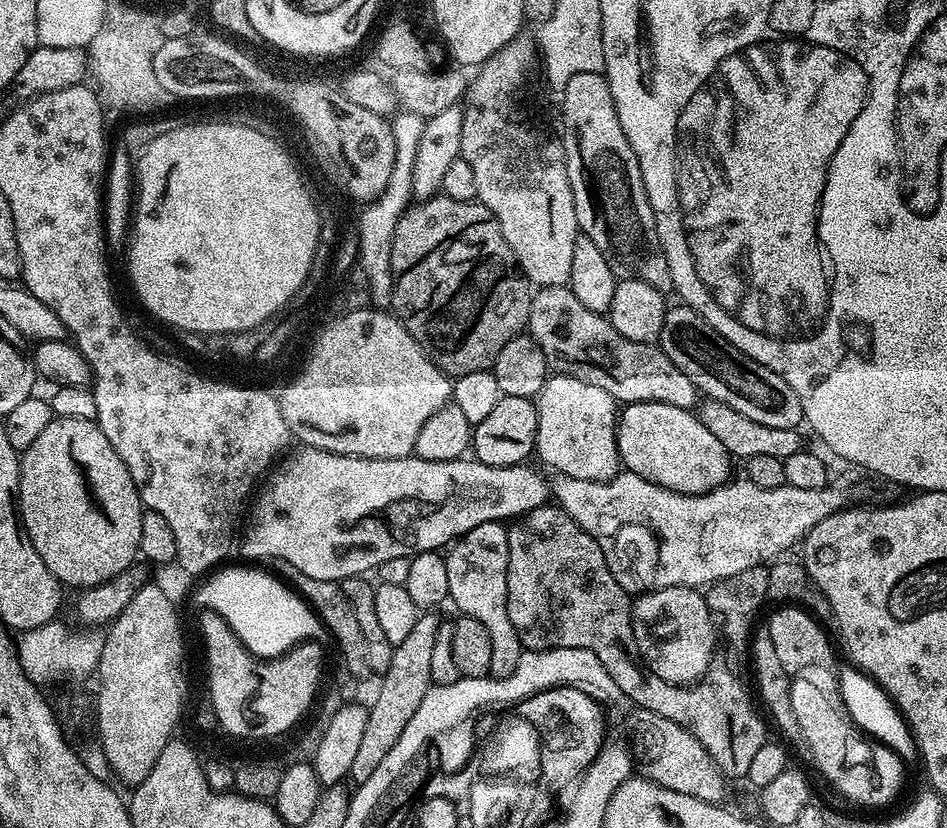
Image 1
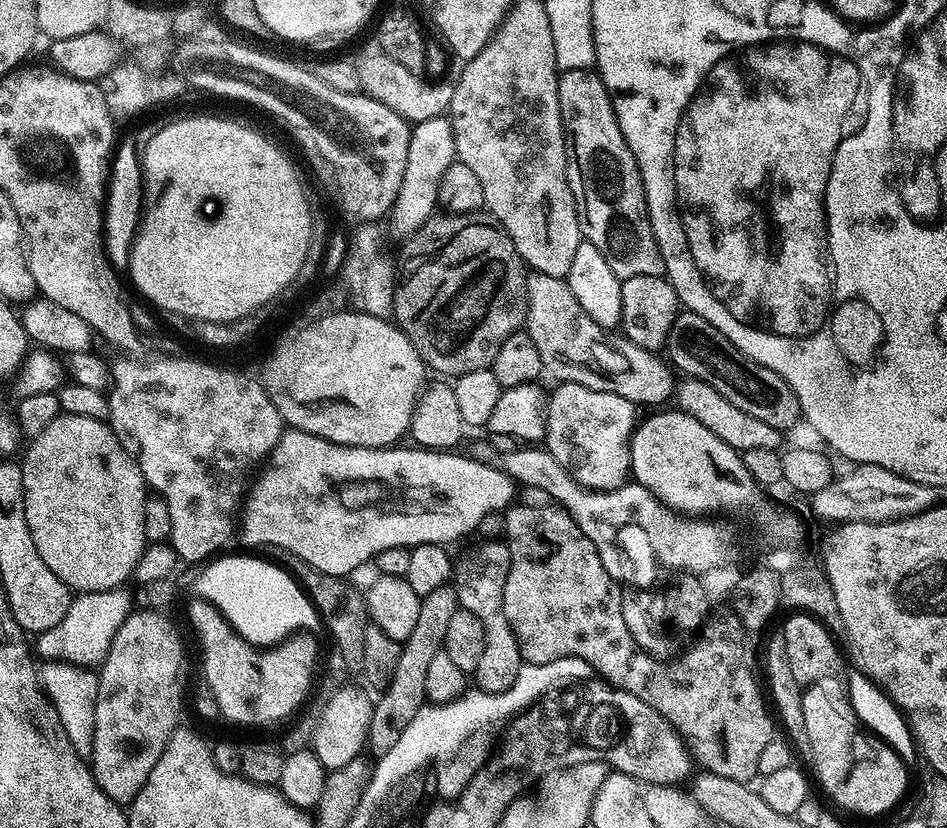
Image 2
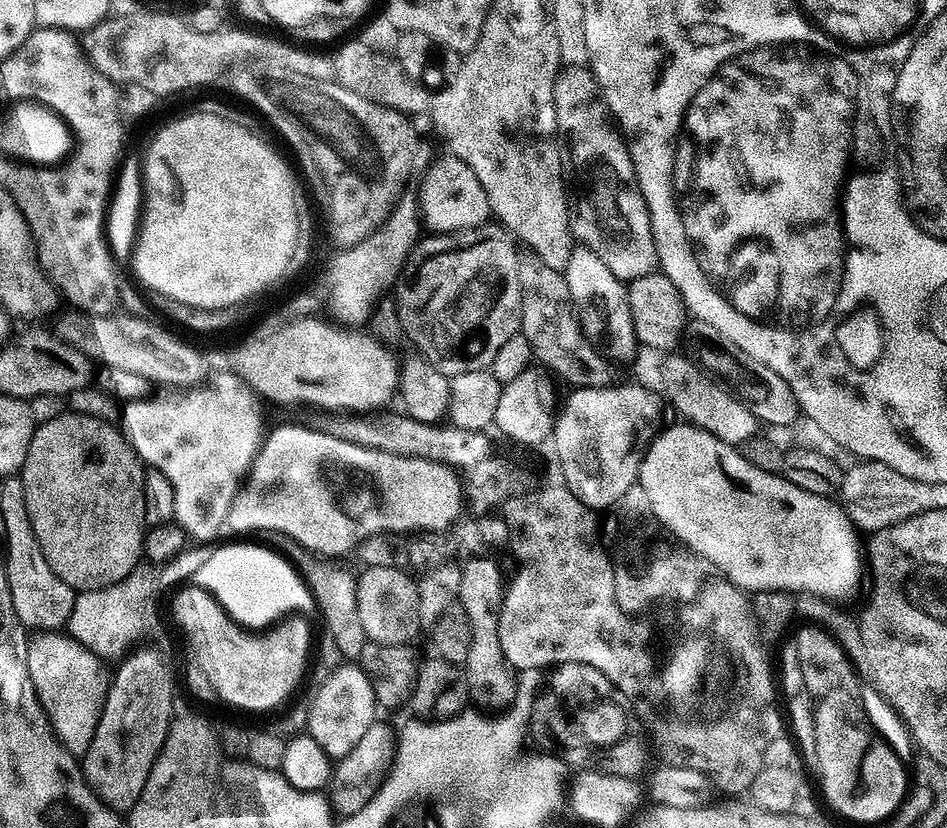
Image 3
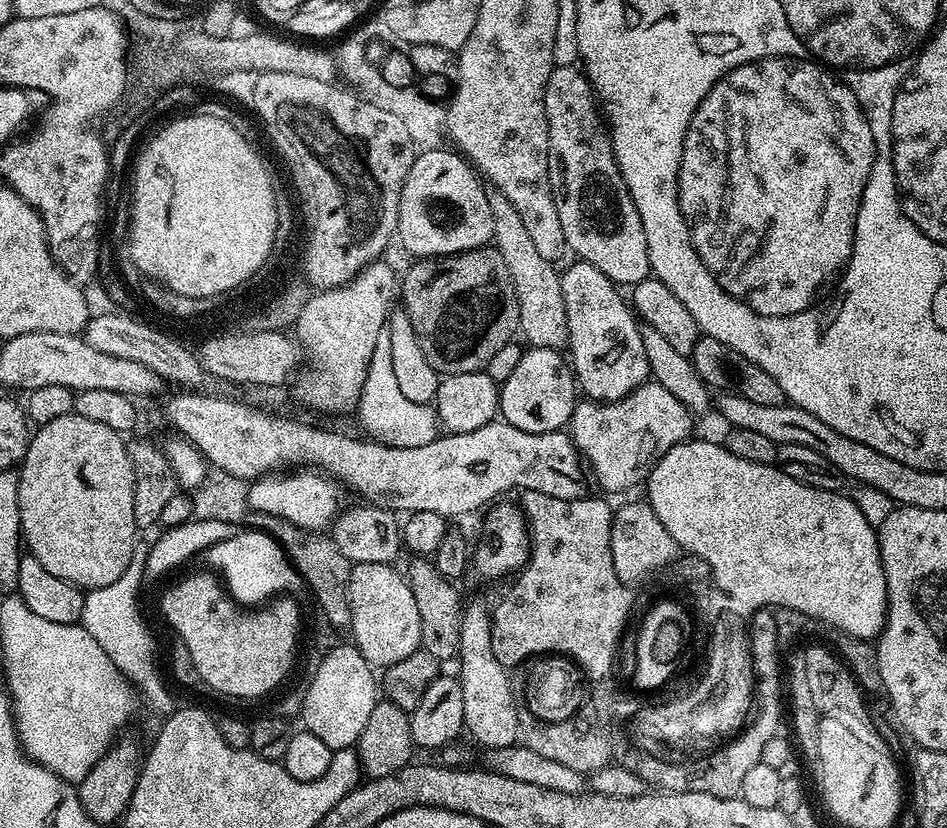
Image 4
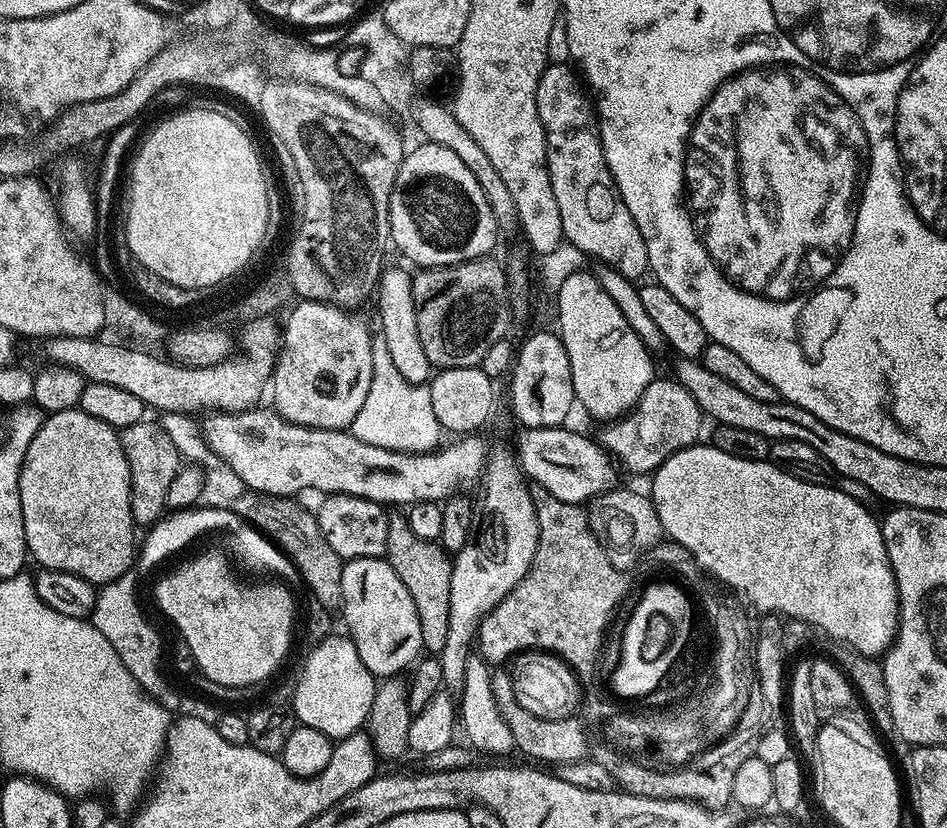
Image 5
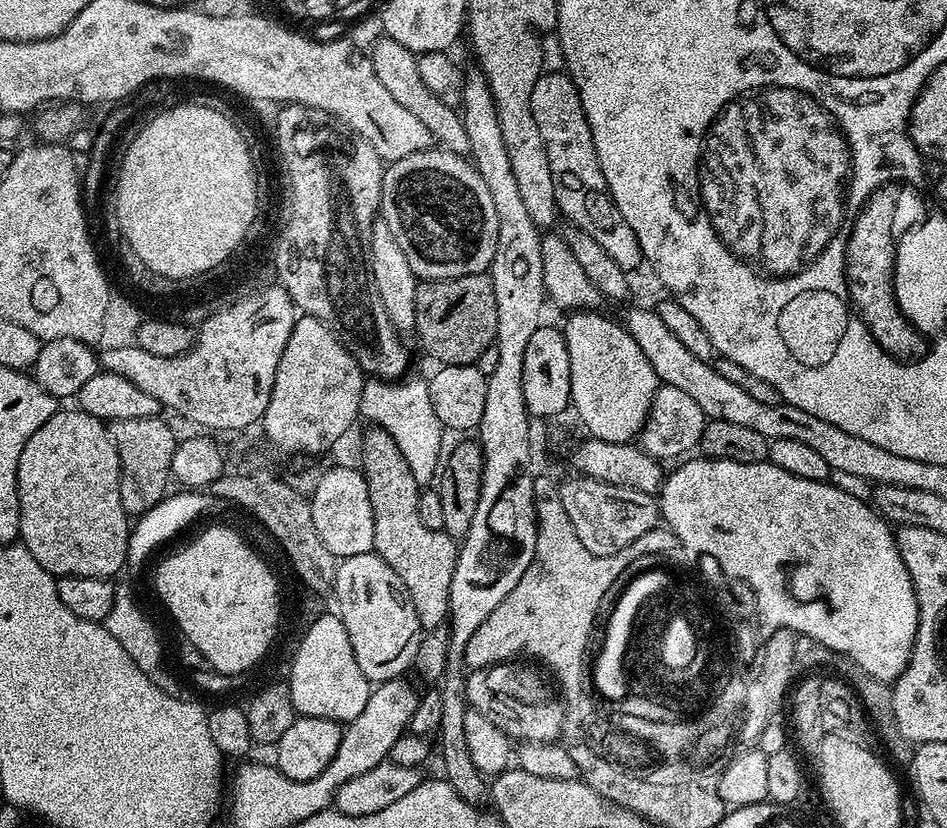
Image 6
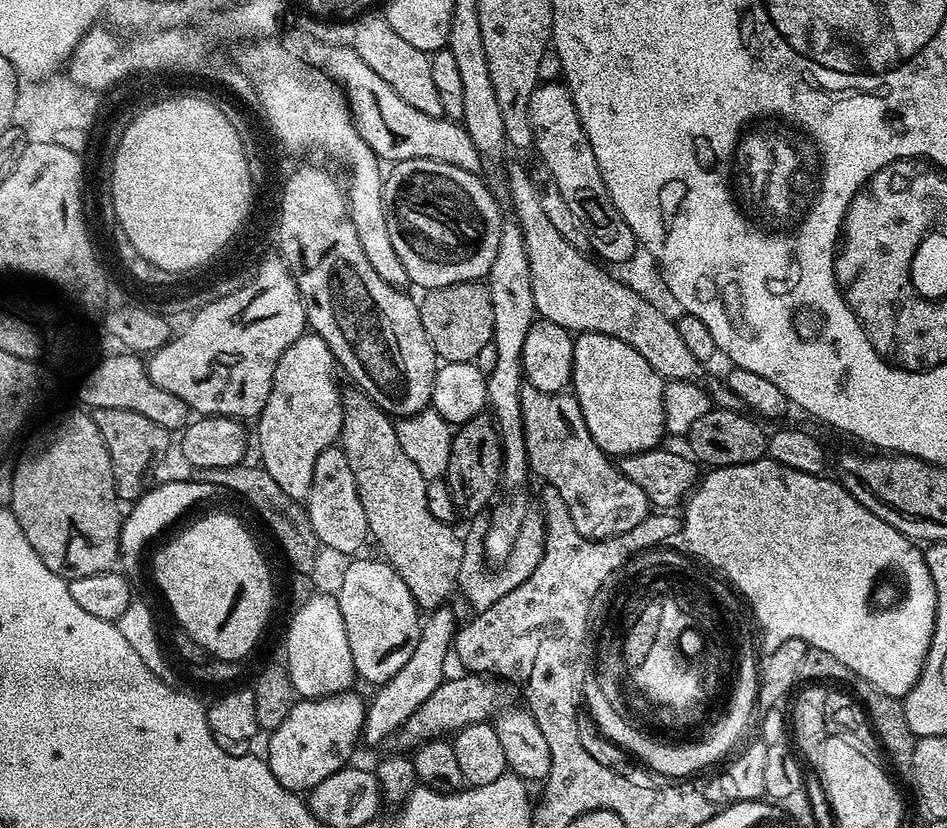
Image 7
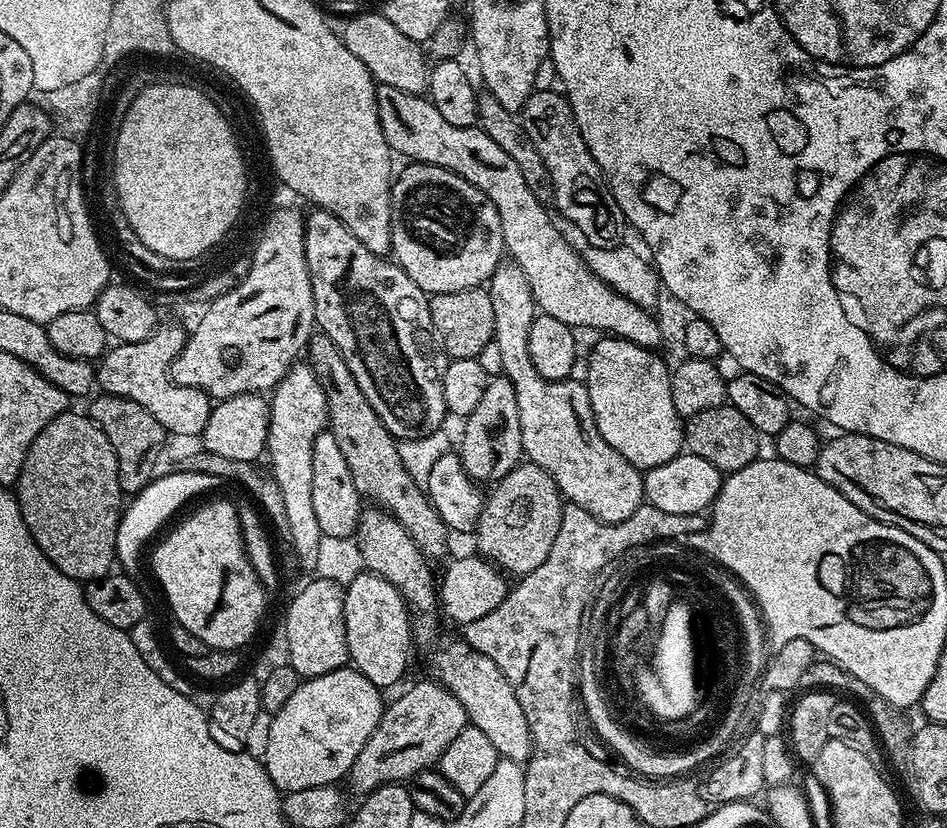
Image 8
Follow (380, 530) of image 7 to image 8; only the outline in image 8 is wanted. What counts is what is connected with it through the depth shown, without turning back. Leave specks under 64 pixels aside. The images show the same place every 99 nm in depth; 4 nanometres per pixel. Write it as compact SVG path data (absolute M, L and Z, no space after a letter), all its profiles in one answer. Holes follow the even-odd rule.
M313 335L308 341L306 363L314 378L318 378L322 394L326 394L327 431L334 434L338 447L342 449L346 466L350 466L350 474L354 474L354 486L361 497L365 501L373 500L371 503L377 509L384 509L401 523L420 547L422 555L427 558L442 555L448 548L450 530L434 510L425 489L406 474L406 466L402 466L402 458L398 454L396 437L382 426L382 418L378 418L378 414L374 414L374 406L366 402L366 394L362 394L358 382L354 382L354 374L350 374L350 366L346 366L346 358L342 358L338 346L334 346L326 335Z

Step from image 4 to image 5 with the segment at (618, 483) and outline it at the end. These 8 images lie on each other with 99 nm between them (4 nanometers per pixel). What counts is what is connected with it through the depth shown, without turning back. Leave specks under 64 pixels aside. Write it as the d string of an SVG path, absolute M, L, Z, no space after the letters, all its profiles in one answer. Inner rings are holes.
M654 378L650 386L646 386L635 409L627 416L609 423L605 427L608 429L598 436L598 440L630 471L651 474L662 466L662 462L666 462L666 458L670 458L678 450L690 448L697 443L701 439L700 423L705 423L705 420L706 417L700 411L698 402L690 398L690 390L686 390L686 386L682 386L675 378L668 380Z

